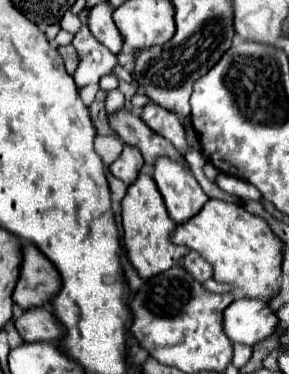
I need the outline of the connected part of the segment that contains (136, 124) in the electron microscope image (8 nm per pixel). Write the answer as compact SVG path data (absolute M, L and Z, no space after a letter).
M120 110L116 112L112 118L110 118L110 126L116 130L116 134L130 146L136 146L142 156L144 156L144 162L148 168L154 166L154 162L160 158L160 156L168 156L172 160L178 160L182 162L186 168L186 160L184 156L170 144L166 142L162 136L158 136L156 132L152 132L142 120L140 116L136 114L130 114L126 110Z

